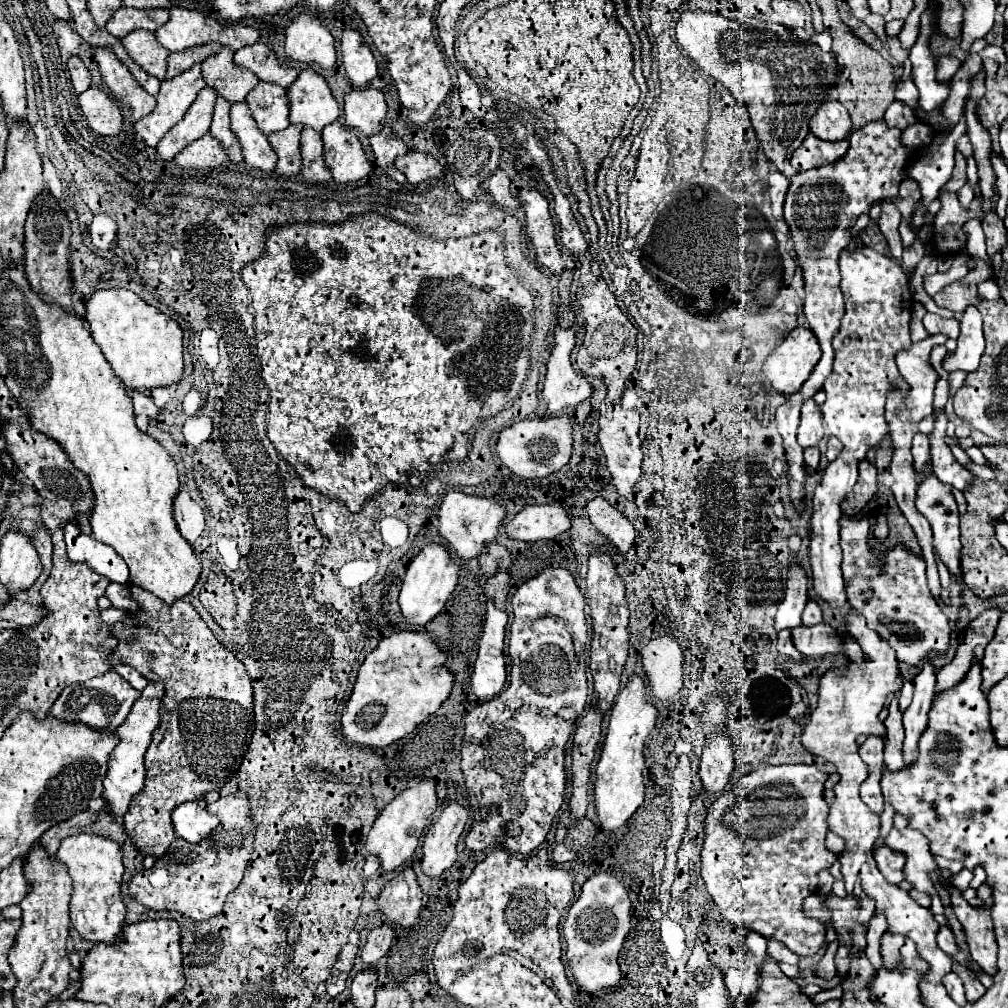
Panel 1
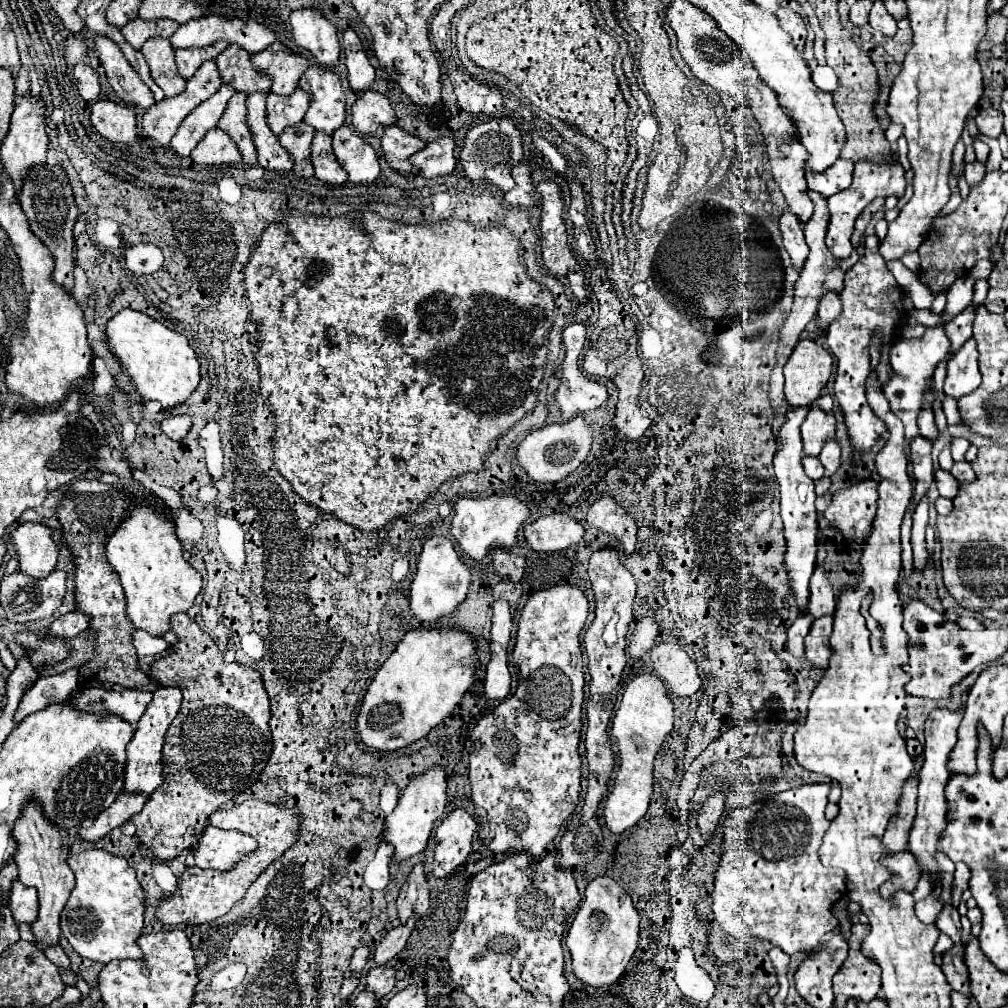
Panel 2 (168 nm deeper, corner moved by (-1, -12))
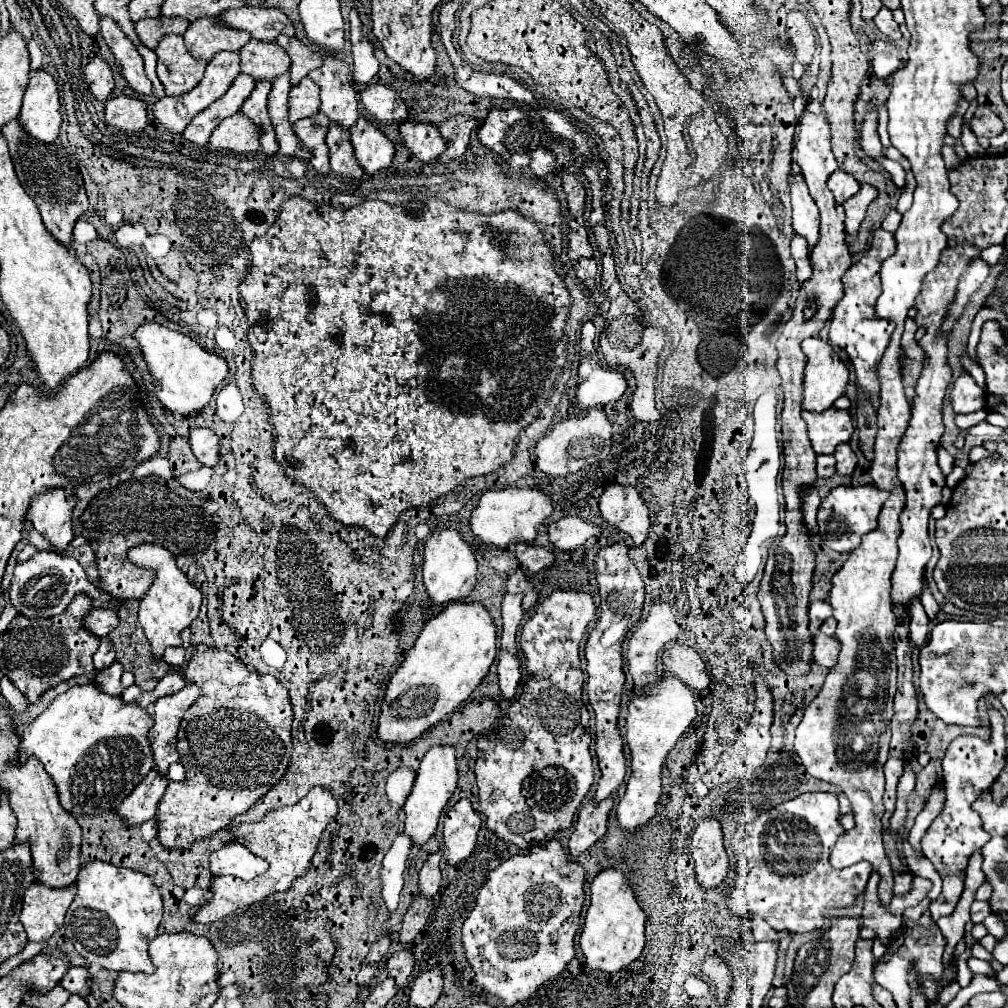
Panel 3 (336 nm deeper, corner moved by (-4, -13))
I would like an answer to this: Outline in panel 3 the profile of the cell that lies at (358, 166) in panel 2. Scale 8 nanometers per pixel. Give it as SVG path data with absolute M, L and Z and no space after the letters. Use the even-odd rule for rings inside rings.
M366 116L358 118L358 124L350 128L350 134L356 160L368 174L390 166L394 156L394 142Z

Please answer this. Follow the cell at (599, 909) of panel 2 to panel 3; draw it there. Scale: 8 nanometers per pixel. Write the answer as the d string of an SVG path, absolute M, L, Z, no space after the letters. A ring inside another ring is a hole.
M616 868L602 870L590 884L590 908L586 912L584 932L580 936L580 948L586 956L588 968L614 974L636 960L646 944L644 924L646 914L636 902L632 888L626 884L624 872Z

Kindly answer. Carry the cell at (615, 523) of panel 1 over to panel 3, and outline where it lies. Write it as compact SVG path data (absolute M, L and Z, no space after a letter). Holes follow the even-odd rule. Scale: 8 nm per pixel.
M610 484L600 496L600 512L606 522L630 534L636 546L640 546L648 538L650 516L636 488L624 484Z

